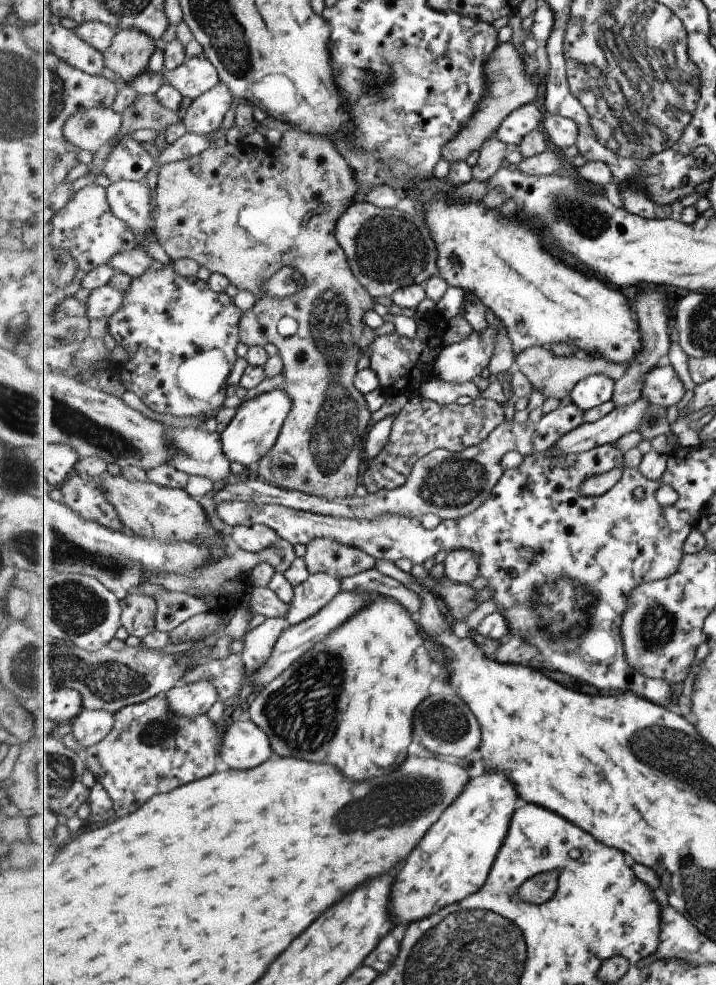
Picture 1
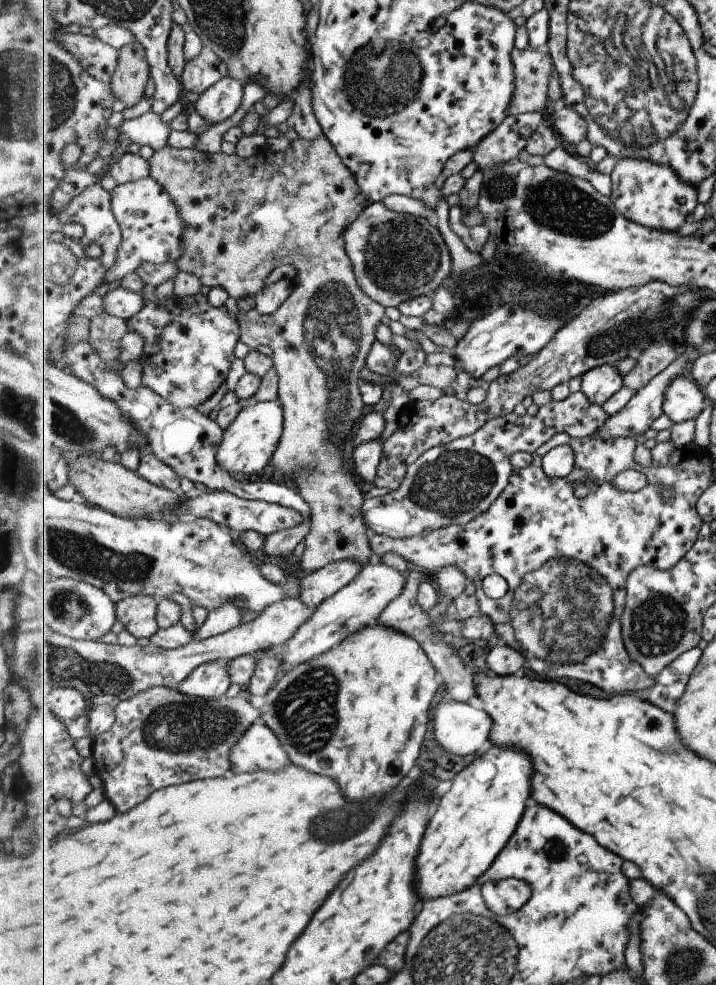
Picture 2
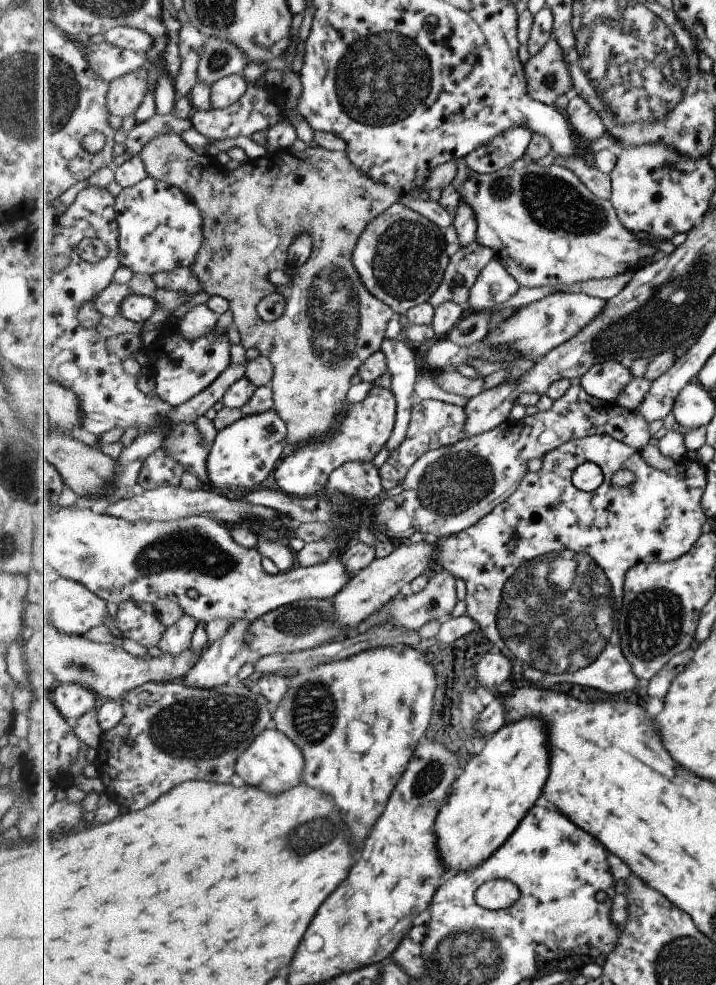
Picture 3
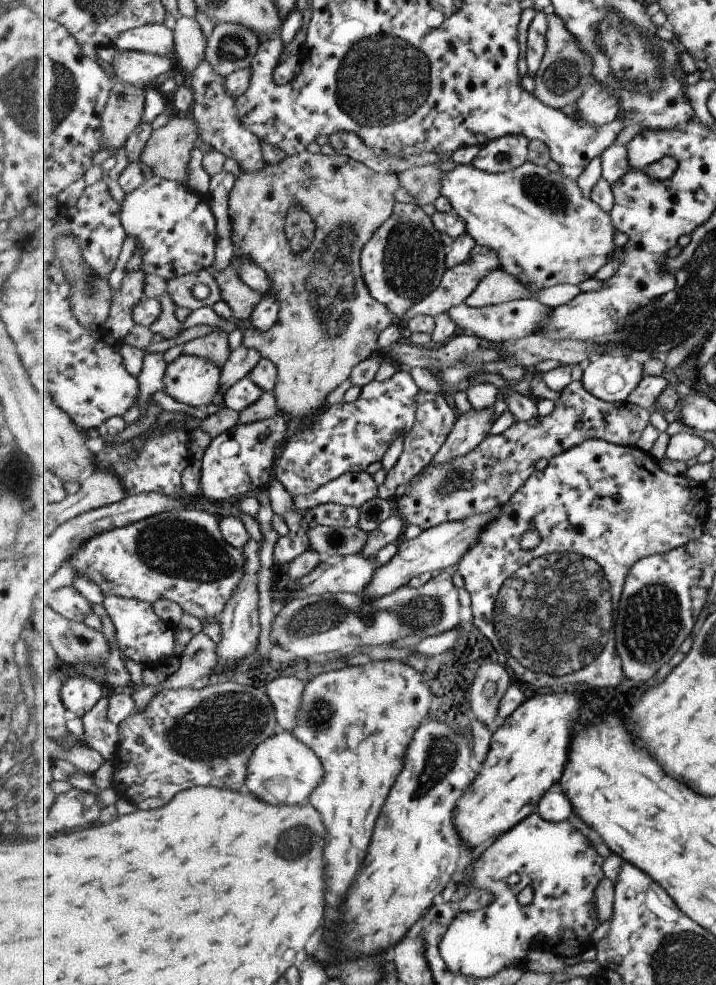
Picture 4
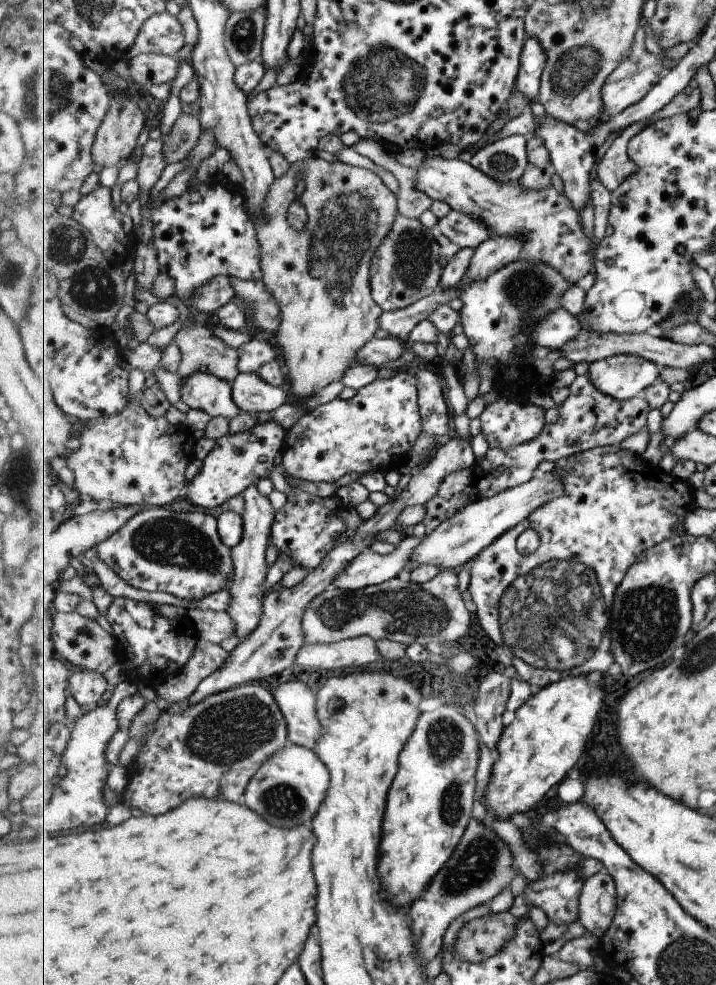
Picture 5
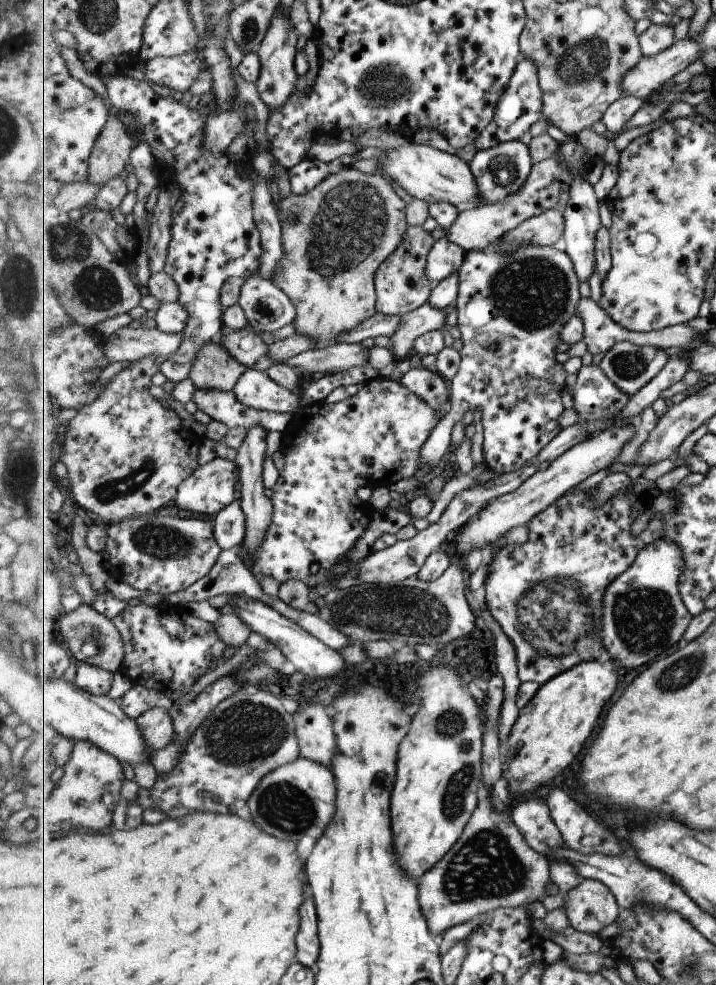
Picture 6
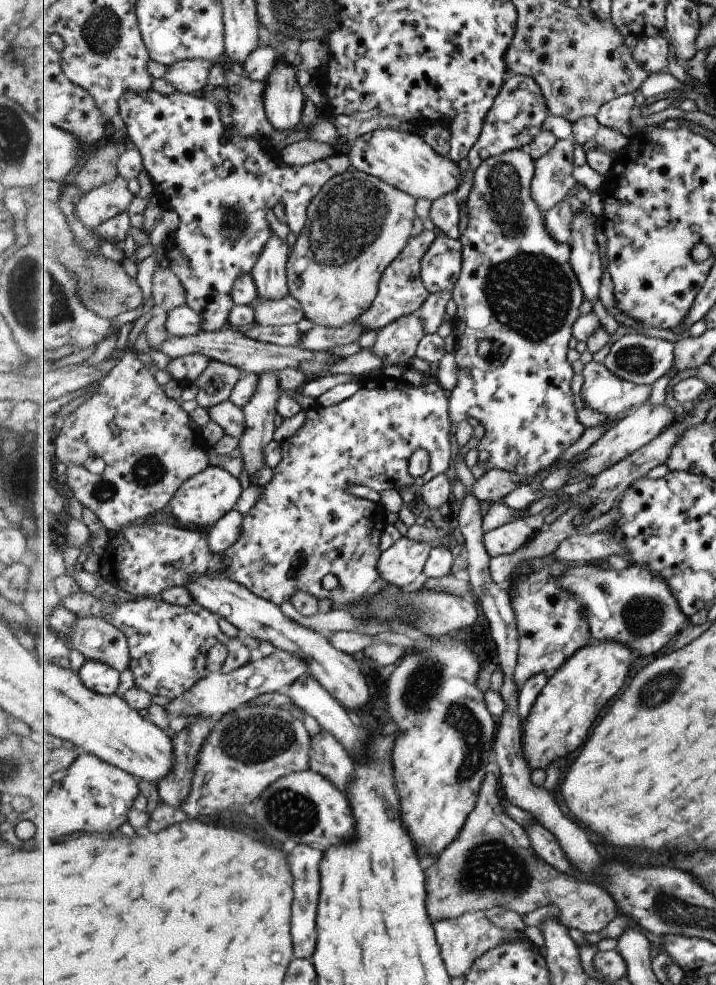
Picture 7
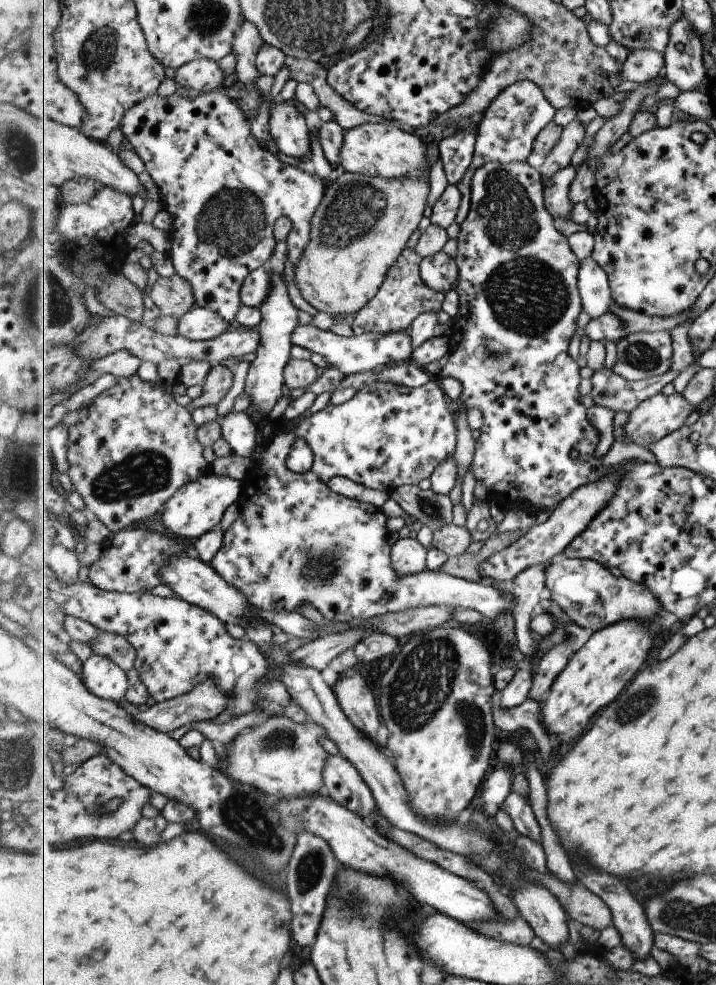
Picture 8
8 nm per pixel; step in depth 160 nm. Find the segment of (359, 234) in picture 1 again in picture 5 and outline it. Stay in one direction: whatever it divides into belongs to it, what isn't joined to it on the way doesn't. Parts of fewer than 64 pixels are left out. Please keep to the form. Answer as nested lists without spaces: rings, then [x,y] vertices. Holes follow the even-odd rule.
[[[398,212],[394,220],[392,229],[387,237],[384,238],[382,245],[378,248],[372,258],[372,295],[385,311],[404,309],[430,294],[440,287],[444,274],[444,265],[441,260],[441,248],[435,240],[436,228],[427,228],[419,219],[412,219]]]

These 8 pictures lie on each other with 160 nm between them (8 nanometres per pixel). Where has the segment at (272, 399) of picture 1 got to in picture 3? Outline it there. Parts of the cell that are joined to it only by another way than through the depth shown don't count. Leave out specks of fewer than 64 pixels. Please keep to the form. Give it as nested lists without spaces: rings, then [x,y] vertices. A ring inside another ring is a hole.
[[[274,409],[263,414],[246,416],[217,433],[208,457],[209,480],[215,488],[233,490],[236,487],[259,490],[269,474],[278,468],[277,460],[287,446],[288,425]]]

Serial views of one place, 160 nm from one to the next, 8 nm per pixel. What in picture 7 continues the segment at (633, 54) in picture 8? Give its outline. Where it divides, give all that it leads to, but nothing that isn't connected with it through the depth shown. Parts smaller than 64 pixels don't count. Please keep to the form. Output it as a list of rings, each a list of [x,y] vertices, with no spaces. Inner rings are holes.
[[[663,35],[641,38],[634,48],[634,57],[650,75],[667,70],[671,46]]]

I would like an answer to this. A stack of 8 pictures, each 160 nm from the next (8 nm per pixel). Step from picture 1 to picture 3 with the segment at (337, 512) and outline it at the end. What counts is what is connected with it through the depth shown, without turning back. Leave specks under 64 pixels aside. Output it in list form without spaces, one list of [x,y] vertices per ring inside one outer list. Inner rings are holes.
[[[581,384],[571,386],[567,394],[554,402],[551,410],[518,421],[508,420],[485,434],[462,439],[421,456],[405,478],[399,496],[382,496],[371,505],[376,531],[394,543],[407,541],[414,531],[436,539],[459,534],[517,492],[528,472],[528,460],[542,459],[569,440],[594,435],[609,435],[635,449],[643,448],[652,438],[649,422],[638,411],[590,396]]]

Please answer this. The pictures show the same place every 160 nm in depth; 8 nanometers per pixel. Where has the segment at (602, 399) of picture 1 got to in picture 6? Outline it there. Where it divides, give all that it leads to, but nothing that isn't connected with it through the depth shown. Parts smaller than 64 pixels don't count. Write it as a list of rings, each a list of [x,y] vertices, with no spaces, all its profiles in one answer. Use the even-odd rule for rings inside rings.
[[[623,341],[605,354],[599,368],[619,390],[632,396],[651,383],[670,358],[664,349]]]

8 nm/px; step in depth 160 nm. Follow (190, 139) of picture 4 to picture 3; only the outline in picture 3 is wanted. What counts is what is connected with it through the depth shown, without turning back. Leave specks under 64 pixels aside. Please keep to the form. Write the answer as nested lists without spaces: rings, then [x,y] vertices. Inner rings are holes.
[[[163,134],[153,138],[140,153],[149,177],[181,188],[197,206],[205,218],[205,244],[201,246],[197,260],[191,267],[201,278],[205,292],[221,296],[229,301],[234,314],[235,328],[242,335],[241,345],[256,349],[267,356],[274,367],[272,388],[274,410],[288,425],[287,443],[301,444],[311,438],[319,438],[337,426],[337,414],[347,404],[347,392],[351,390],[353,376],[361,366],[378,351],[382,351],[385,330],[397,317],[383,301],[373,296],[361,280],[353,265],[353,252],[365,228],[377,216],[392,208],[402,195],[387,184],[375,182],[367,172],[361,172],[346,151],[331,152],[321,146],[307,147],[303,152],[291,149],[267,154],[261,158],[247,159],[237,169],[227,173],[206,154],[199,155],[183,140],[181,134]],[[311,234],[315,250],[303,266],[290,270],[291,280],[279,288],[285,296],[285,313],[273,322],[259,317],[257,306],[262,298],[272,294],[277,287],[268,282],[268,274],[274,270],[287,270],[288,253],[297,236]]]

